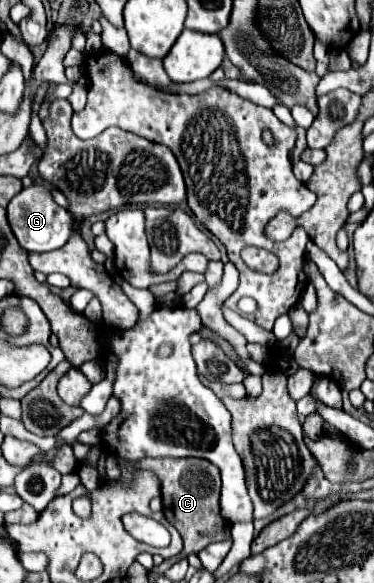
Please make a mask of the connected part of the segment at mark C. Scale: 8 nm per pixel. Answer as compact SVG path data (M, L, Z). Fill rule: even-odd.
M142 458L136 466L144 470L152 470L162 482L162 502L164 502L164 516L166 520L180 532L184 540L184 548L178 558L186 558L188 554L198 554L212 542L228 540L230 538L230 524L220 516L220 470L202 458Z

